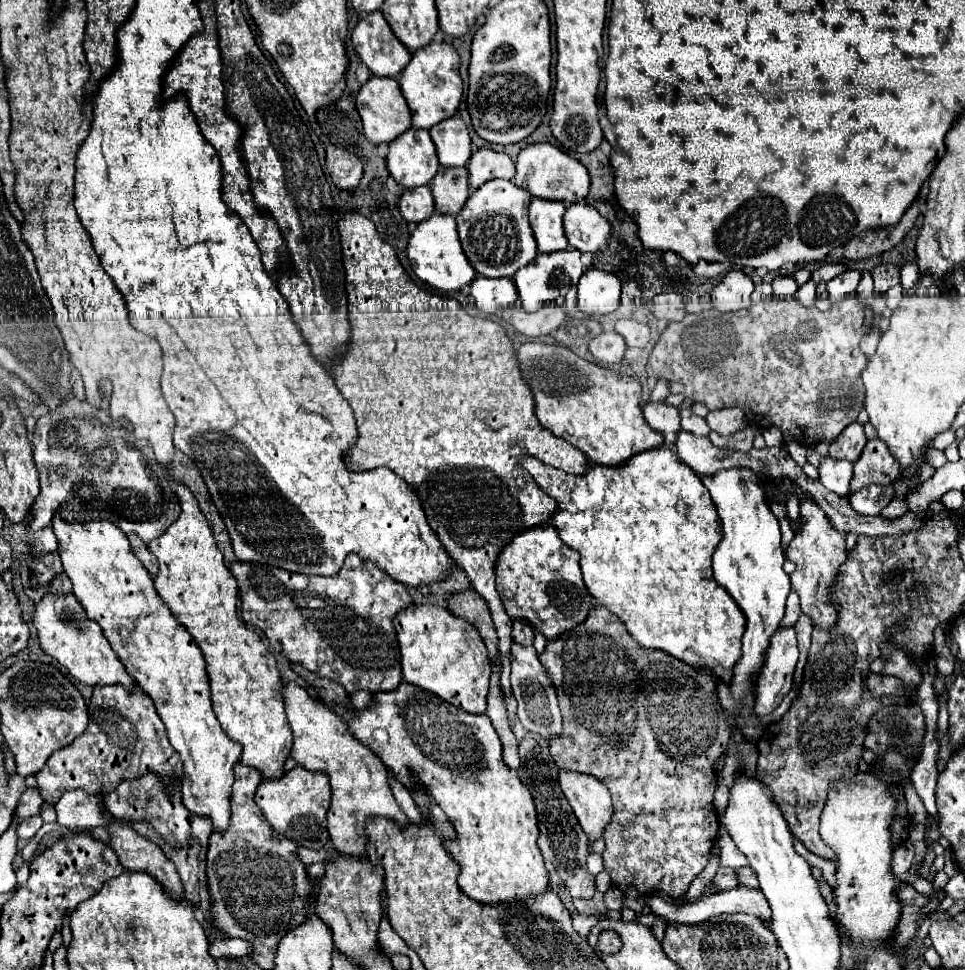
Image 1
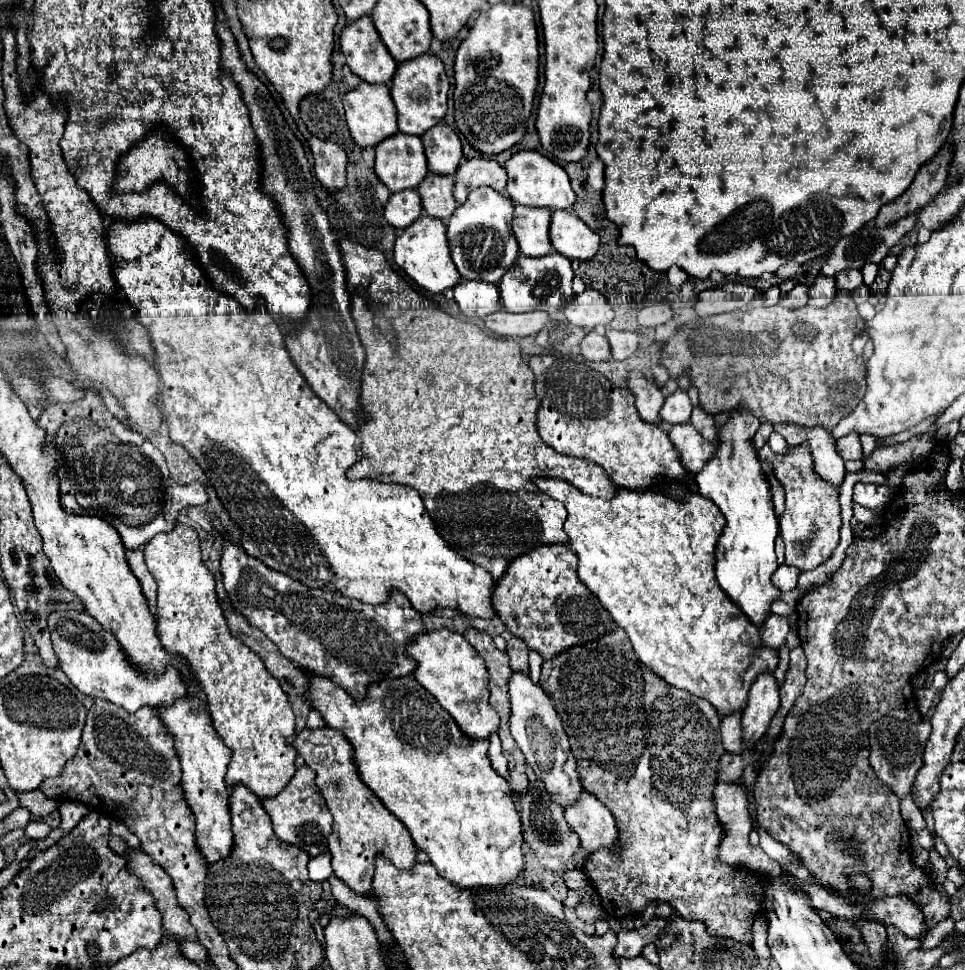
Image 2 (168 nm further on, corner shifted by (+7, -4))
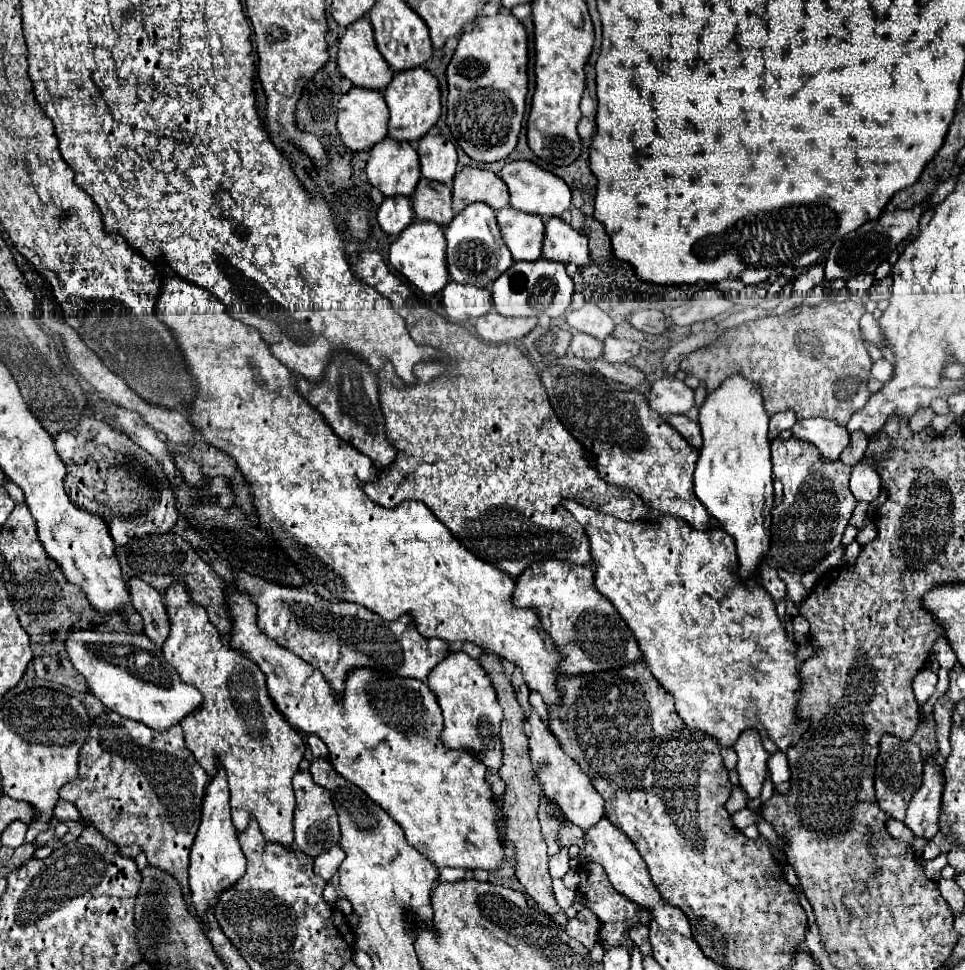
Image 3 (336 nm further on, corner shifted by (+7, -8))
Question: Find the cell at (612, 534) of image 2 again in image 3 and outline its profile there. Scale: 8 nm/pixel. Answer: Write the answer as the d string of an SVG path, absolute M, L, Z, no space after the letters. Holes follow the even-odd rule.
M562 500L562 504L586 530L596 566L596 590L614 604L632 630L644 662L658 684L674 696L676 712L686 726L706 732L722 746L734 746L740 732L756 728L770 754L776 750L786 752L790 744L796 744L808 728L806 722L796 720L794 712L802 686L796 668L796 644L788 640L782 622L778 626L776 604L758 580L752 578L746 586L740 584L736 576L738 558L734 538L720 526L700 532L688 526L688 522L666 514L622 522L614 516L580 506L574 500Z

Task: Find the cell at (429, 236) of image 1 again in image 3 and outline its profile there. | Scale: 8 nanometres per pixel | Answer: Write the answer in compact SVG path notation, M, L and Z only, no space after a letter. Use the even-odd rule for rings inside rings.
M414 220L390 246L390 264L404 274L418 290L424 294L436 294L444 290L444 284L450 282L446 266L446 238L444 230L438 224L426 220Z

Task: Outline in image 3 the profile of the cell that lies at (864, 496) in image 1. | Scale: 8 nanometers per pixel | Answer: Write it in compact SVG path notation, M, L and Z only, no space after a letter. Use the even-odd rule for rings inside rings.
M856 464L850 476L850 490L860 502L872 502L880 496L880 476L872 466Z

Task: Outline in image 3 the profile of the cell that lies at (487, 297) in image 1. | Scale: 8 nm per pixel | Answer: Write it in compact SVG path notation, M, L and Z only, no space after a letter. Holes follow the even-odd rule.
M450 282L442 290L442 302L446 314L452 322L464 322L472 318L480 318L492 312L492 294L486 288L478 288L472 284L456 284Z

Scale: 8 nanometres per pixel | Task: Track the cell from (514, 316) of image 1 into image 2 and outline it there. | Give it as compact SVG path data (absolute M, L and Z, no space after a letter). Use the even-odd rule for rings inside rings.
M494 312L484 318L484 324L488 330L492 330L496 336L506 338L526 338L536 336L540 328L544 328L548 322L546 312L526 312L526 314L512 314L512 312Z

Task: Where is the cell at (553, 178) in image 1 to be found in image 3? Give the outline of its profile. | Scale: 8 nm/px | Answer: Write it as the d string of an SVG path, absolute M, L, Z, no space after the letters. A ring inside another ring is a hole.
M528 160L508 162L502 168L500 178L506 182L508 192L510 192L510 206L516 210L550 218L550 216L560 216L572 204L572 194L570 194L568 184L562 178L558 178L556 174L540 168L534 162L528 162Z

